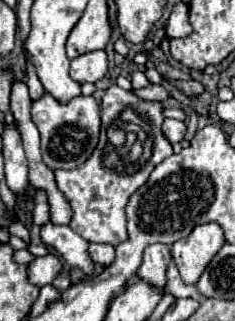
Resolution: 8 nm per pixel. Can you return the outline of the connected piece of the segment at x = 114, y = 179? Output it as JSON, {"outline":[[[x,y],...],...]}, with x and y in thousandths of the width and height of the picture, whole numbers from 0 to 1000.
{"outline":[[[472,265],[430,315],[430,427],[396,483],[328,526],[234,533],[243,583],[311,645],[311,682],[294,707],[379,757],[506,763],[540,751],[540,670],[532,645],[574,589],[626,570],[651,526],[736,483],[736,458],[685,408],[694,327],[677,315],[626,315],[532,283],[506,265]]]}

